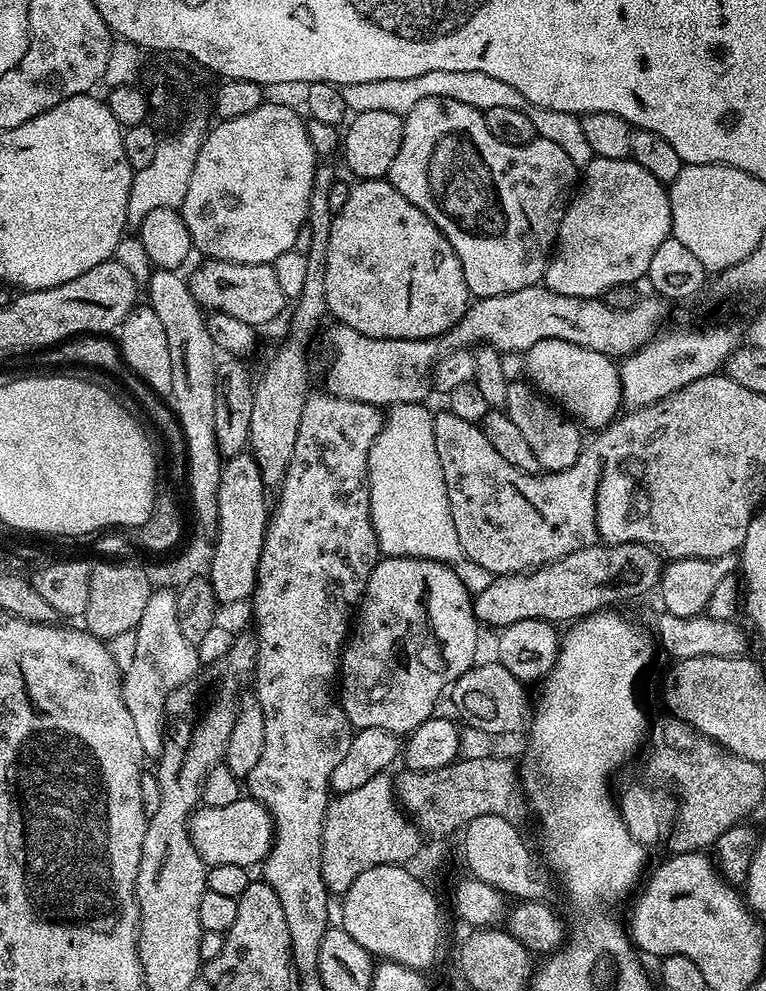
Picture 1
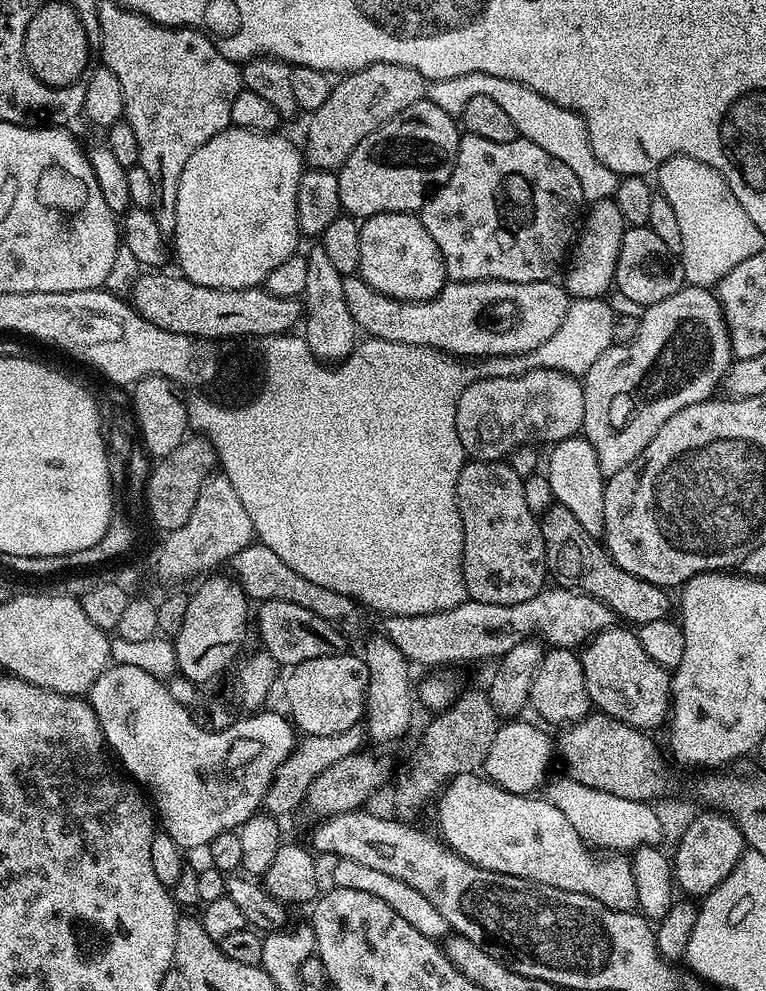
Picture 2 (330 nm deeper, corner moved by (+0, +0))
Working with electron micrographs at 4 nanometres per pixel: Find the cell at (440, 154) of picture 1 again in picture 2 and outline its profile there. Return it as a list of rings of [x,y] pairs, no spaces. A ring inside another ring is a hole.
[[[464,134],[454,174],[428,197],[418,215],[442,254],[444,274],[449,281],[501,280],[525,284],[555,277],[573,247],[585,204],[578,178],[558,158],[546,154],[542,146],[523,138],[499,144],[490,142],[490,138]]]

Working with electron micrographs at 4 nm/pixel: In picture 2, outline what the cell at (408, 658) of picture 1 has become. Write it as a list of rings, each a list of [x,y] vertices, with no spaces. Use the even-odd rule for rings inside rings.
[[[359,655],[327,656],[295,665],[284,684],[284,700],[293,725],[304,736],[332,735],[361,723],[367,697],[367,664]]]

